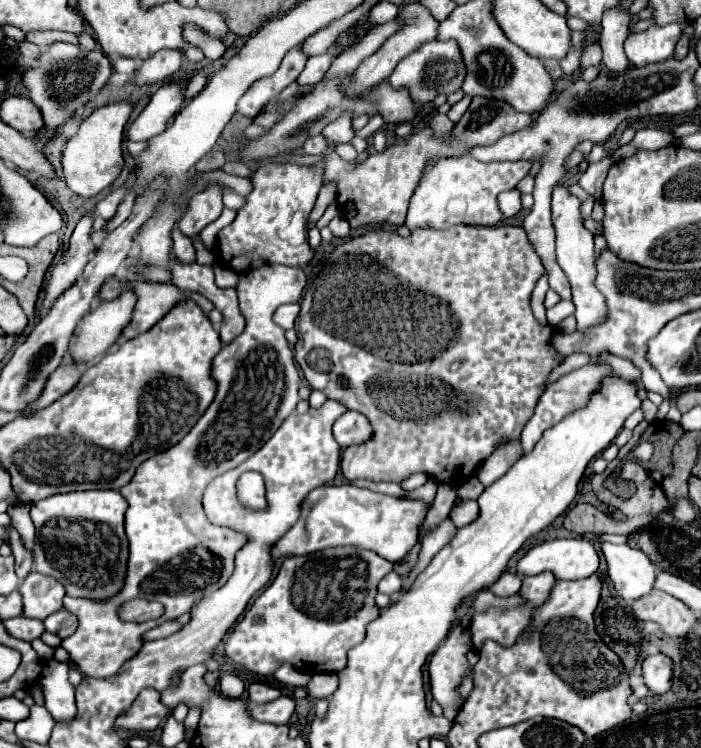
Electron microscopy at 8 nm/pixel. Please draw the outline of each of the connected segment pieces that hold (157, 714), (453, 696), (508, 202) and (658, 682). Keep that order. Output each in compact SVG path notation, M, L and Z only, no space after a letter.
M148 688L148 694L140 694L132 708L116 718L116 726L132 732L152 732L162 724L166 714L168 708L160 702L160 692Z
M464 616L460 624L454 628L454 632L432 654L428 664L432 696L442 706L444 716L448 720L454 720L460 708L460 694L456 688L462 684L464 676L472 672L466 660L466 652L470 650L468 626L470 626L470 618Z
M514 188L514 190L506 190L506 192L498 194L498 208L500 208L500 212L502 212L506 218L518 214L520 208L522 208L522 206L520 206L520 192Z
M664 654L648 656L642 662L644 682L652 694L664 694L672 688L672 668L674 668L672 658L668 658Z

